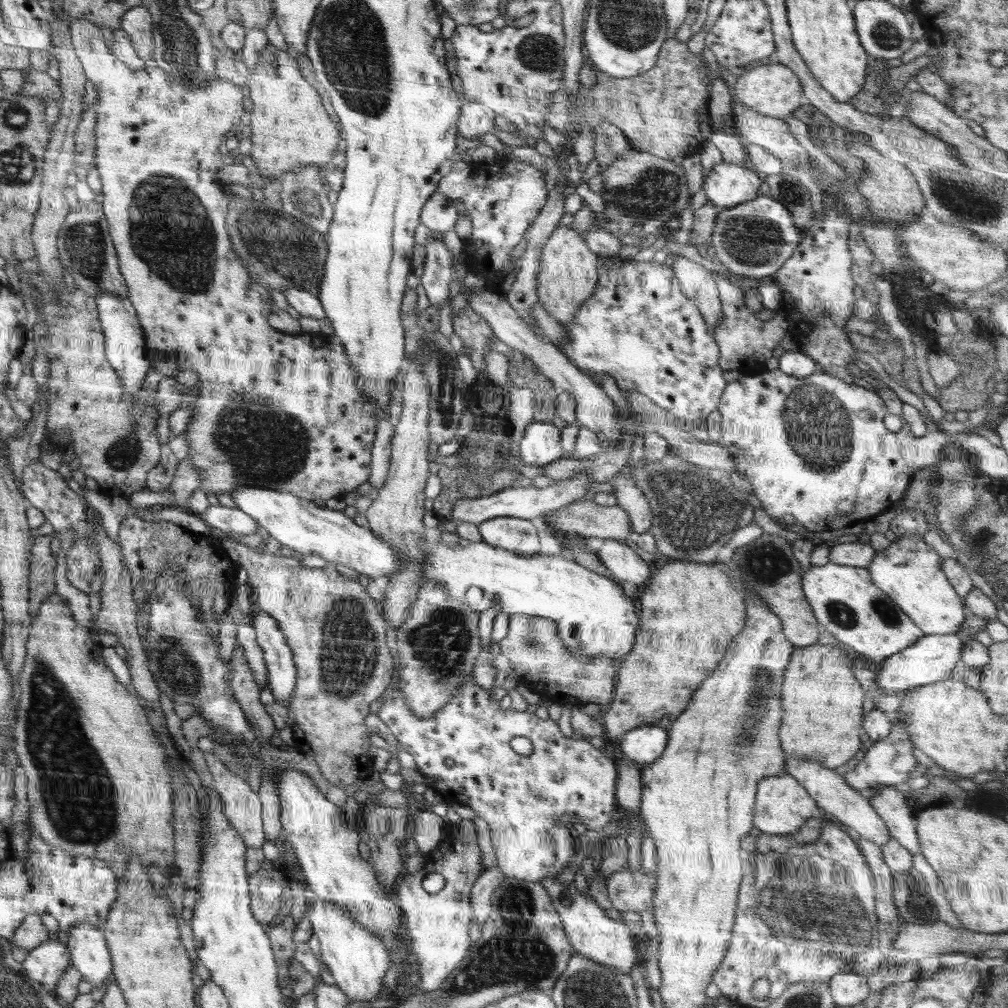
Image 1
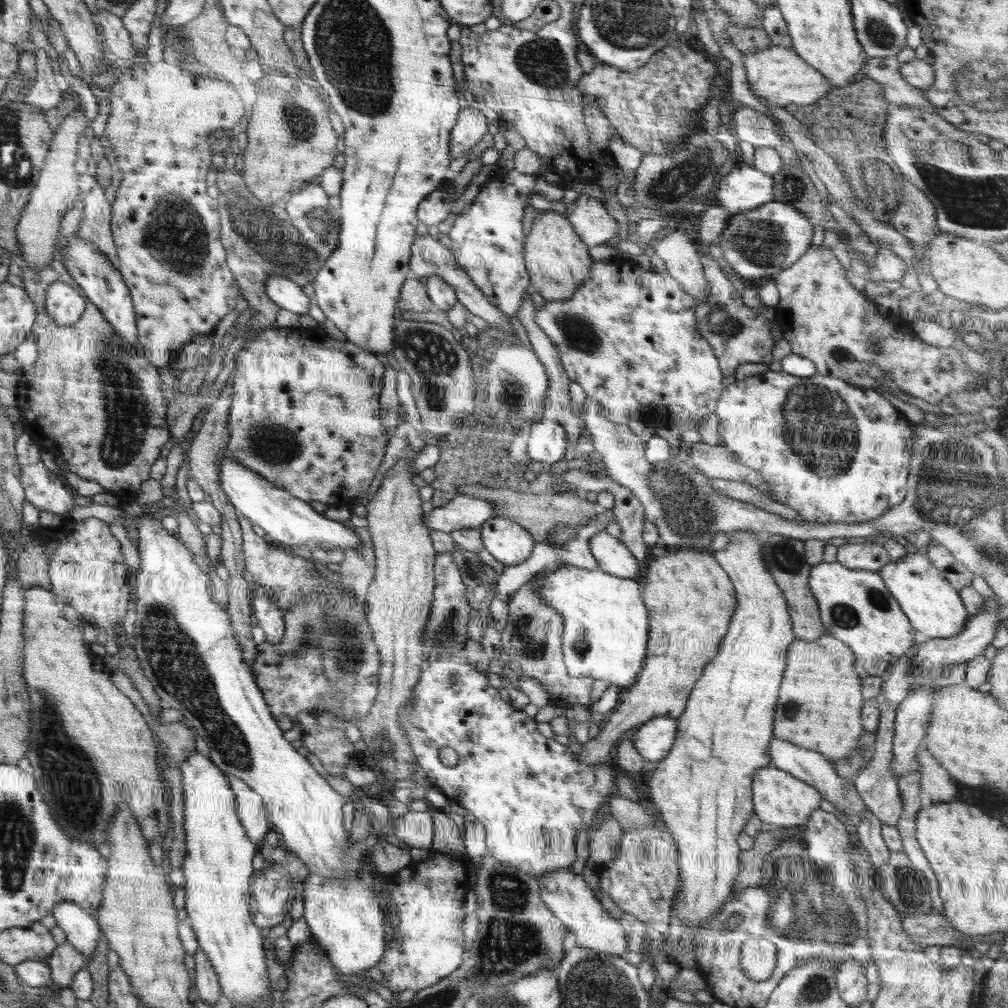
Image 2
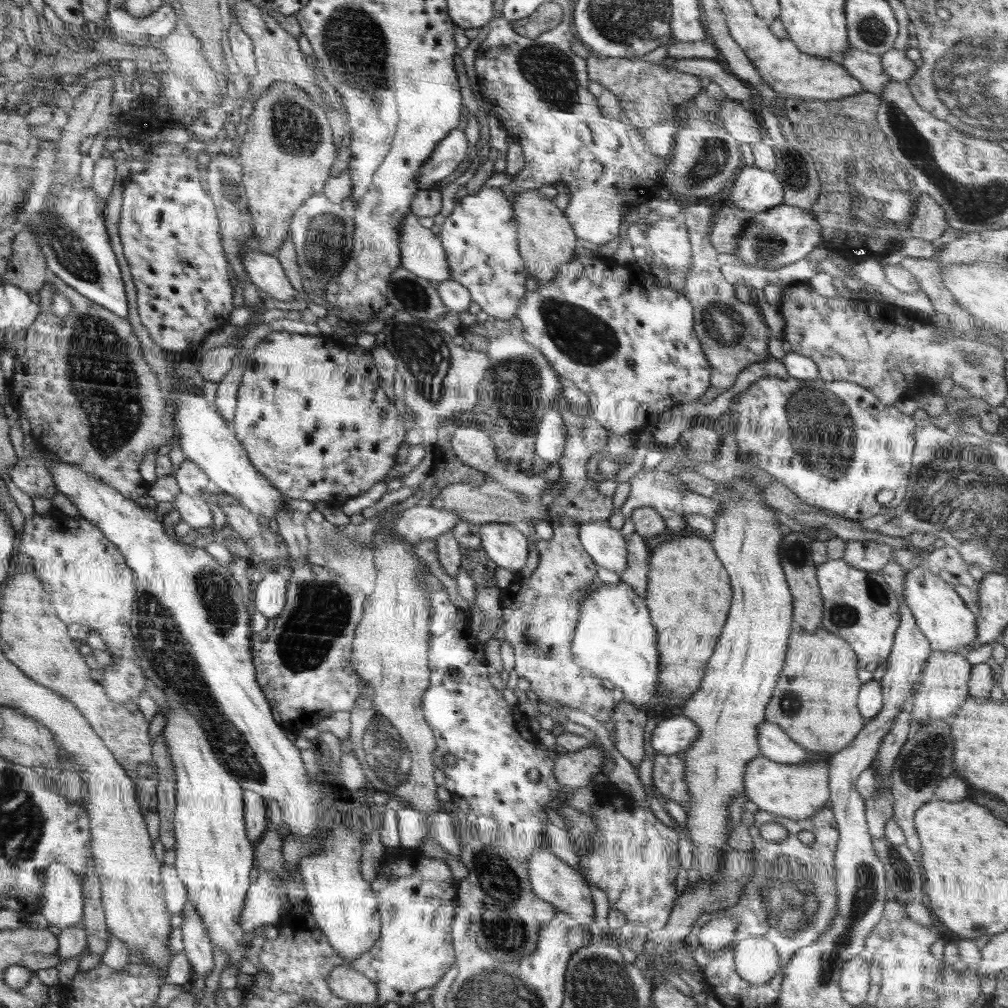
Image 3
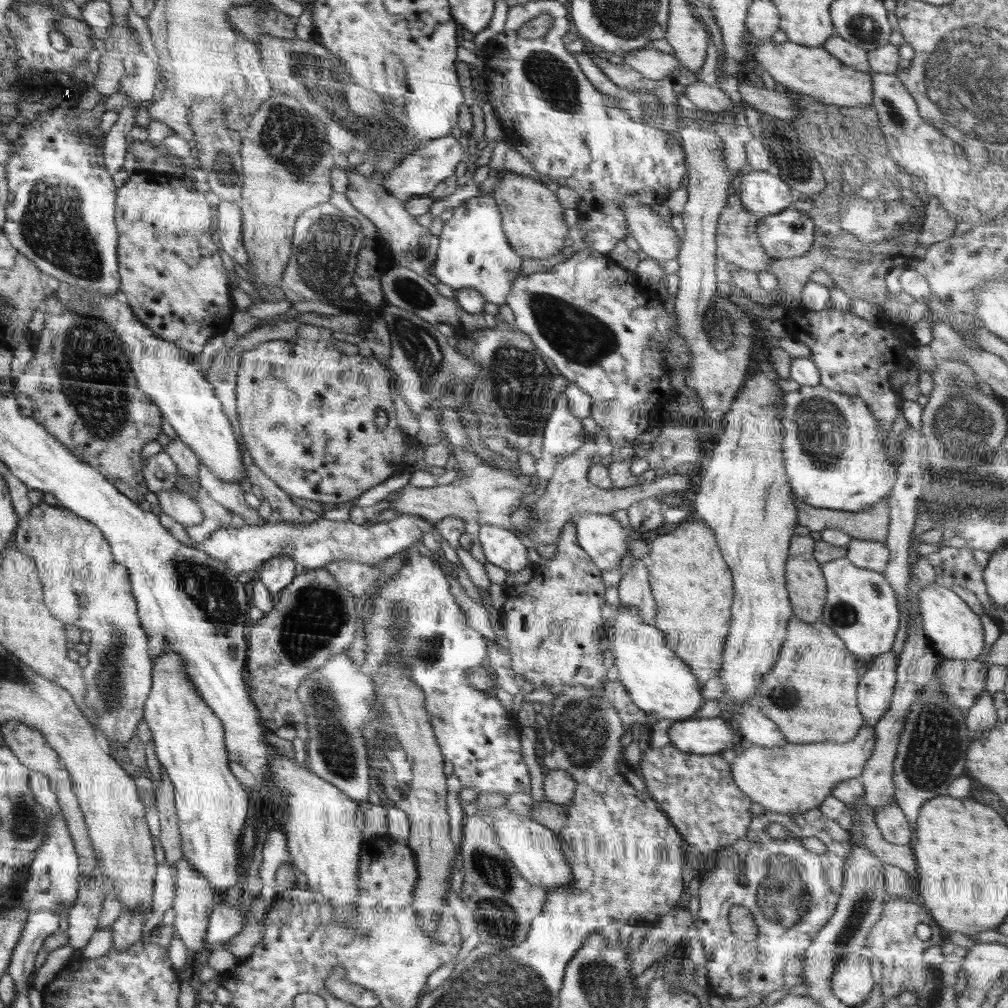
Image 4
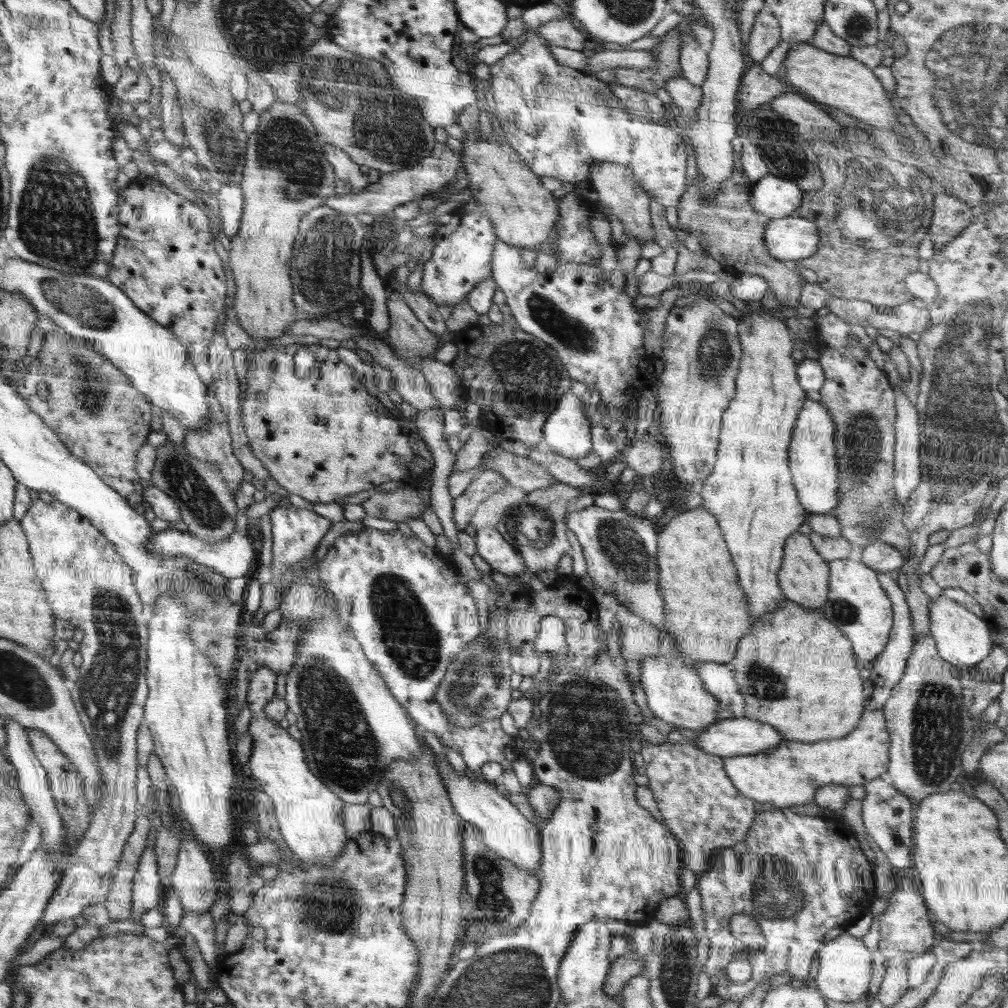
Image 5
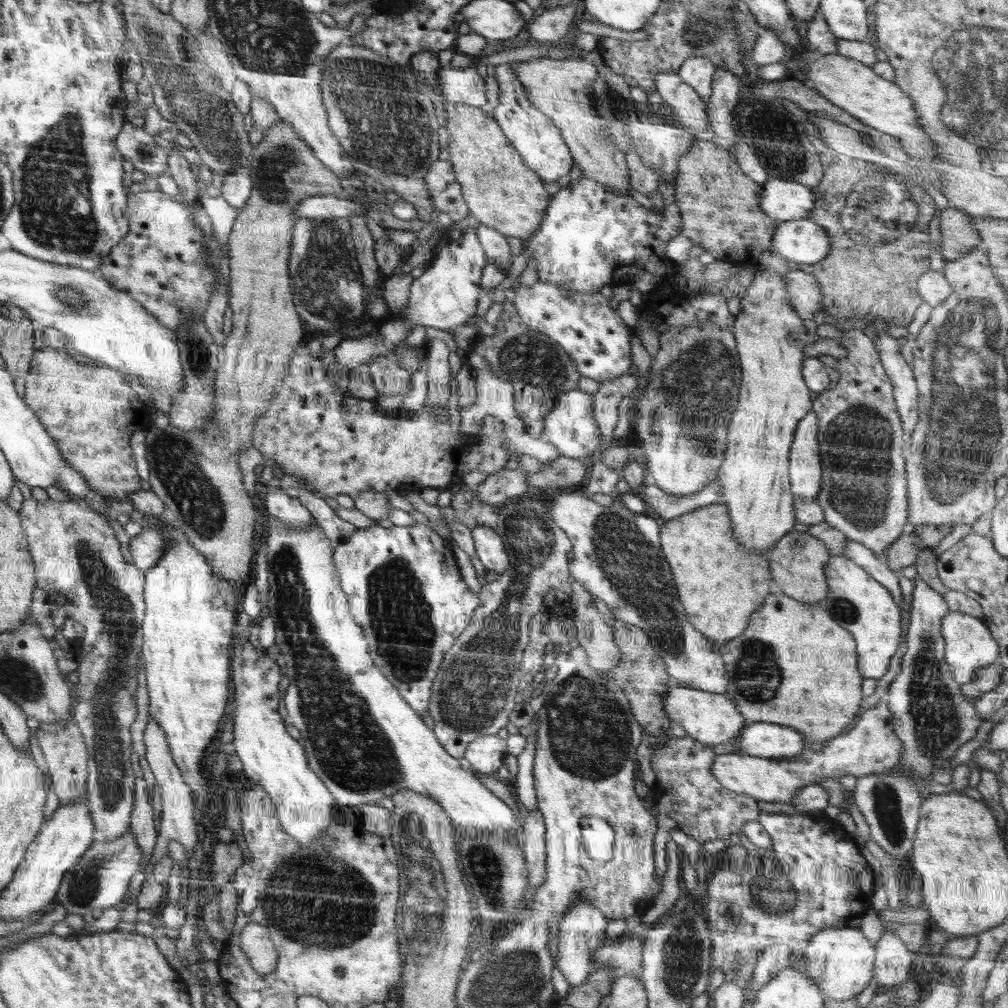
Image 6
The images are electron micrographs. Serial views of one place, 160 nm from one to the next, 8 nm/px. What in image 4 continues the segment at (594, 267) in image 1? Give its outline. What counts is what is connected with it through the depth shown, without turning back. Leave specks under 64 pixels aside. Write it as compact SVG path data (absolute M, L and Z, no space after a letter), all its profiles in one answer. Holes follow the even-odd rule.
M500 170L501 179L490 194L496 201L502 217L502 230L510 246L522 258L548 258L564 248L568 227L564 220L563 206L558 202L556 193L532 177Z

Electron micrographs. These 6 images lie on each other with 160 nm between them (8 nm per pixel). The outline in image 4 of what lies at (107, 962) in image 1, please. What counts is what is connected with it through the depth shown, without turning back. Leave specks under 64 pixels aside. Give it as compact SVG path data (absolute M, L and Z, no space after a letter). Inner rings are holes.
M32 770L30 787L37 803L49 813L49 834L42 848L36 854L36 860L30 864L28 882L24 884L24 894L20 898L30 912L48 909L58 911L63 916L68 914L75 903L79 887L79 858L71 839L67 822L61 813L57 796L51 790L46 774Z

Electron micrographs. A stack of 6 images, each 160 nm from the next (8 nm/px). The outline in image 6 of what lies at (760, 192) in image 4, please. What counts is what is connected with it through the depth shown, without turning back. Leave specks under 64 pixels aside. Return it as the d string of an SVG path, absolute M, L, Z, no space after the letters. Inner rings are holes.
M782 179L762 185L760 208L778 222L807 218L814 210L815 196L809 186Z

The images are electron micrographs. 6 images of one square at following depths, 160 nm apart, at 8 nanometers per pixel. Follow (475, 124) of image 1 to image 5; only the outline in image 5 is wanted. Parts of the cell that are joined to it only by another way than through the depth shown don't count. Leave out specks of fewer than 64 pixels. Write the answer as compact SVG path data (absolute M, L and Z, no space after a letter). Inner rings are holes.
M437 141L430 156L422 158L418 161L418 164L408 169L404 168L396 172L391 172L390 174L381 174L378 181L370 183L365 191L329 196L323 205L333 208L338 212L355 216L356 214L372 215L378 219L382 214L392 212L398 205L422 199L424 196L428 196L451 183L461 166L461 157L459 154L458 152L452 152L446 144Z

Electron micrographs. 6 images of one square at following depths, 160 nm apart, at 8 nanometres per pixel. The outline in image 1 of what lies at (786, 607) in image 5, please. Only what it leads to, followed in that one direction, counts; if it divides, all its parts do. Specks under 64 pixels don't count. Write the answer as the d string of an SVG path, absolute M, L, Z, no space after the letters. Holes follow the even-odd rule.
M816 643L793 650L782 686L784 714L780 742L786 756L806 756L818 761L824 768L837 771L854 763L854 754L862 746L860 735L865 693L849 661L847 652L838 645L833 646L833 643Z

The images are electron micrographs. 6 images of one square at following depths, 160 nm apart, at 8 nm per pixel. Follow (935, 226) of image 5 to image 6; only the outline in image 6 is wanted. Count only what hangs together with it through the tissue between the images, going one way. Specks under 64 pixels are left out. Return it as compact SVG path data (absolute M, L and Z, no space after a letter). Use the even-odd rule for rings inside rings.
M947 207L939 215L940 248L946 260L956 260L982 244L973 217L960 209Z

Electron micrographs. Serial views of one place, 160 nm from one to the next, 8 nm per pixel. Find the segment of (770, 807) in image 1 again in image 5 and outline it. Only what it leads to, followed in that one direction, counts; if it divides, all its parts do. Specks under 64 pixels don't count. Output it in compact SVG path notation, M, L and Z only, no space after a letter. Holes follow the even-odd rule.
M883 709L864 710L853 731L839 739L803 743L782 738L773 752L723 757L726 777L744 796L771 808L813 802L818 787L829 784L864 786L888 771L891 738Z

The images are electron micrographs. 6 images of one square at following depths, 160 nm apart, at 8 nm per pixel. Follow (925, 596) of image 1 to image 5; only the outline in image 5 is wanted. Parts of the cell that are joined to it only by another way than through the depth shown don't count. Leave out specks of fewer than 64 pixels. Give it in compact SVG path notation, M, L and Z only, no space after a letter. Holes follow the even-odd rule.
M940 595L929 604L930 634L934 638L939 655L960 671L975 668L992 650L990 630L982 617L976 616L965 606Z

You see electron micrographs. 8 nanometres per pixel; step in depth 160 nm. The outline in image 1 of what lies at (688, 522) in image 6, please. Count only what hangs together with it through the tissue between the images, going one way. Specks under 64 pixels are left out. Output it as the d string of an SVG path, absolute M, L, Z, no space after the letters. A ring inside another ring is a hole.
M674 561L654 565L653 574L640 598L640 620L636 640L617 671L616 685L611 702L605 707L601 720L607 740L620 739L622 735L642 725L658 725L668 730L685 711L691 696L717 668L731 640L746 628L745 598L735 584L714 564Z

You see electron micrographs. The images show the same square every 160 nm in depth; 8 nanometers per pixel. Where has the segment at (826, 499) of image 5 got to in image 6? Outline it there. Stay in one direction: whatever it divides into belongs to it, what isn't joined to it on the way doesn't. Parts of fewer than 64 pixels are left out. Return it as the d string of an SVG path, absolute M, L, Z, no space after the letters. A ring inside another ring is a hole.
M810 410L798 423L789 454L789 483L800 502L817 502L822 480L818 417Z

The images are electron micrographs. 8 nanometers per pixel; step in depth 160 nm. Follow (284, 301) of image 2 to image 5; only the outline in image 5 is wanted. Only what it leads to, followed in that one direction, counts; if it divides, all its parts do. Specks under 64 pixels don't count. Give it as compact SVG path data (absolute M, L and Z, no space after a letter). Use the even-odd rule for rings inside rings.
M237 182L223 184L215 197L218 200L224 234L231 240L238 232L243 215L244 195L241 184Z

